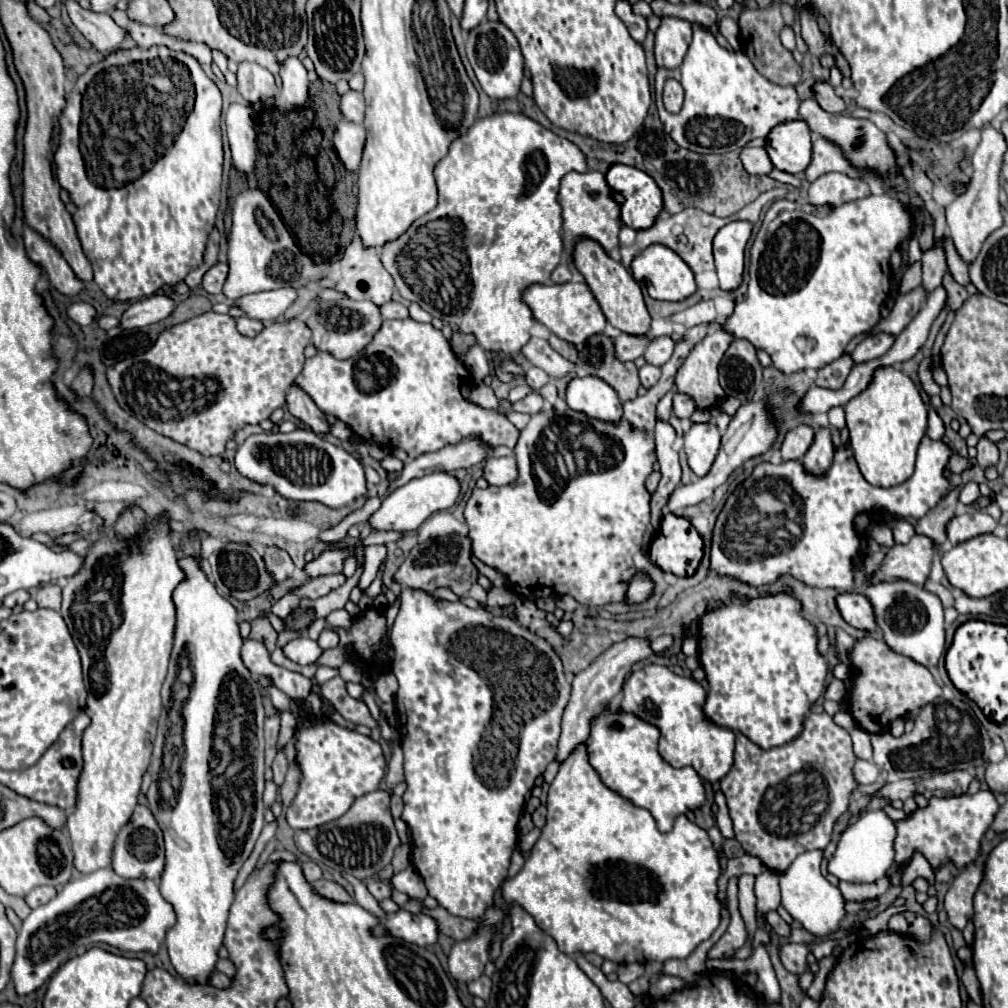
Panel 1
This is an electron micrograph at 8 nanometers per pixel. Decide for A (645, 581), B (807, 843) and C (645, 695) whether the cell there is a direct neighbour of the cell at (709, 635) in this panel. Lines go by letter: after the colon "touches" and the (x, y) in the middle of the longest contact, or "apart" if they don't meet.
A: apart
B: touches (780, 745)
C: touches (712, 721)

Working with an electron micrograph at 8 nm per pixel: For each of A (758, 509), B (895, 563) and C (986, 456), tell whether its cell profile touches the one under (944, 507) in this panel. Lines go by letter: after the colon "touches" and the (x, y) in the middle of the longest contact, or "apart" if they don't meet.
A: touches (932, 507)
B: touches (929, 539)
C: apart

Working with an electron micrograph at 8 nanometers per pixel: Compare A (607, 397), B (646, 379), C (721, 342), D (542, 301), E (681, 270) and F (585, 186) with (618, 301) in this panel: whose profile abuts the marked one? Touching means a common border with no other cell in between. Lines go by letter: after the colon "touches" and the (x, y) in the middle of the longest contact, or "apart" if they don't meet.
A: apart
B: apart
C: apart
D: touches (597, 302)
E: touches (633, 277)
F: touches (593, 241)

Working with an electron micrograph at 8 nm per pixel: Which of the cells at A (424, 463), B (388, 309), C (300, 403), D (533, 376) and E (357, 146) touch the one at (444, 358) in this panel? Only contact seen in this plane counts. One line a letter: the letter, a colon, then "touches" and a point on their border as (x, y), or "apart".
A: touches (455, 443)
B: touches (395, 319)
C: touches (310, 398)
D: apart
E: apart

